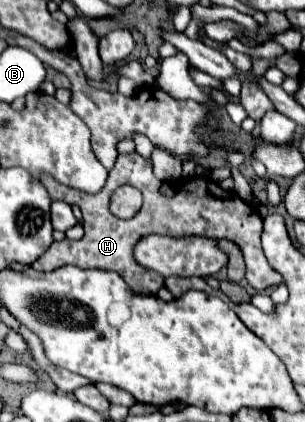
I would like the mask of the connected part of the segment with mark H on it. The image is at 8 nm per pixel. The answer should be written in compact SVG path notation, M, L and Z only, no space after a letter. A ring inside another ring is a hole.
M132 153L132 155L118 155L116 165L108 173L106 185L94 195L82 193L78 189L70 189L66 185L60 185L48 173L42 173L40 181L48 189L52 199L60 199L60 201L66 201L66 203L72 203L72 205L76 203L80 207L80 211L84 215L82 225L84 225L86 237L82 237L80 241L64 239L60 243L52 243L34 261L32 267L36 271L56 271L64 265L74 265L74 267L84 267L84 269L106 269L106 271L116 271L134 291L158 293L158 289L162 287L164 277L160 277L160 273L156 273L152 269L146 269L146 267L138 265L136 259L134 259L134 245L142 237L158 233L158 235L170 235L170 237L182 237L184 235L184 237L228 239L228 241L232 241L240 247L240 251L244 255L244 261L246 261L246 279L256 291L264 291L268 287L276 287L276 285L282 283L282 275L276 273L268 265L268 261L262 253L262 245L260 245L262 217L258 215L258 211L244 205L242 199L234 193L230 195L230 201L218 197L216 191L214 191L218 187L206 177L186 179L182 189L178 189L176 197L166 199L158 191L160 181L152 173L152 163L144 157L140 157L138 153ZM120 185L132 185L132 187L140 189L142 195L144 195L142 209L130 221L120 221L108 209L108 199L112 195L112 189L118 189Z

